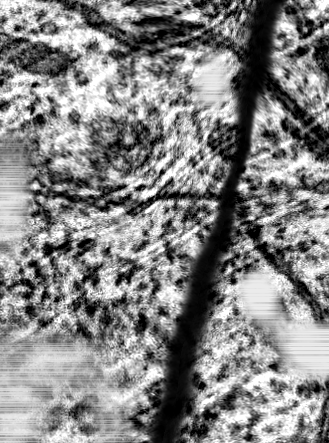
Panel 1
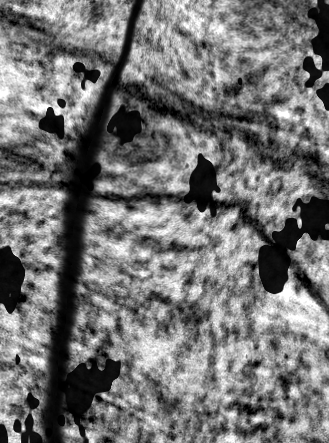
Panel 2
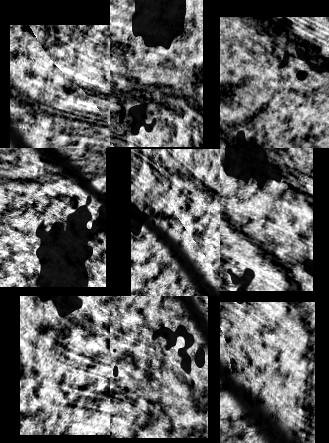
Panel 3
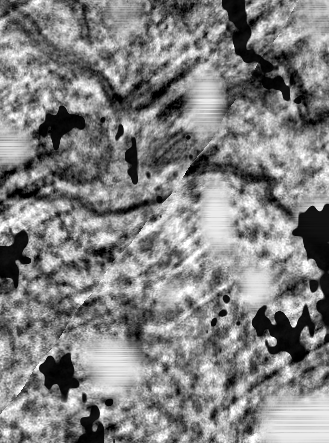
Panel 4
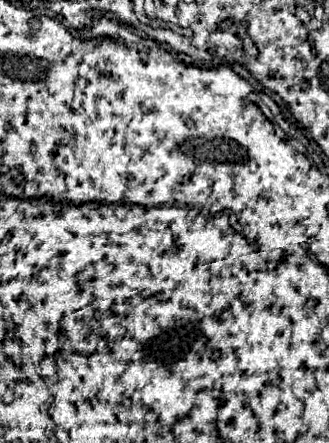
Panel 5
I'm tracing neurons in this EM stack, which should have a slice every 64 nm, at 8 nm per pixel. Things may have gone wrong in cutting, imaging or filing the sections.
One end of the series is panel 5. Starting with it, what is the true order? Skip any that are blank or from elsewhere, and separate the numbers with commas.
5, 1, 4, 2, 3

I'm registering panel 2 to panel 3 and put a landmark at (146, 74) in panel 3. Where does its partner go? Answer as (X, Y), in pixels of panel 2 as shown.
(172, 88)

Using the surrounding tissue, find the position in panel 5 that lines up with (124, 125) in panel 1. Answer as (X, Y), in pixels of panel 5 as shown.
(67, 118)

